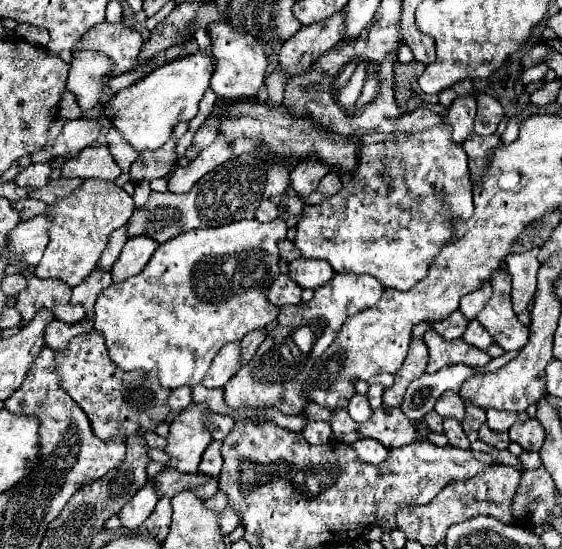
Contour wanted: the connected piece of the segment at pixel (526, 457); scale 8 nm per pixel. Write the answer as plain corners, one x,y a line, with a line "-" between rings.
524,451
520,457
518,457
522,469
536,469
542,465
542,459
538,453
530,453
530,451

